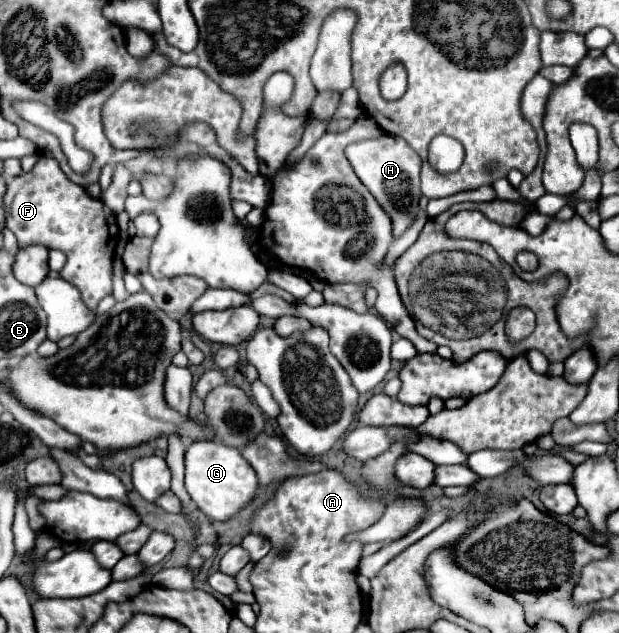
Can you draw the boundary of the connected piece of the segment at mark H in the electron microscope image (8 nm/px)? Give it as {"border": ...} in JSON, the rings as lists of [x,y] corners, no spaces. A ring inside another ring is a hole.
{"border":[[[382,133],[378,139],[358,141],[346,147],[346,157],[354,167],[358,179],[368,187],[368,191],[376,197],[380,207],[392,219],[392,235],[400,237],[416,219],[420,207],[420,157],[416,151],[402,139],[390,133]]]}

